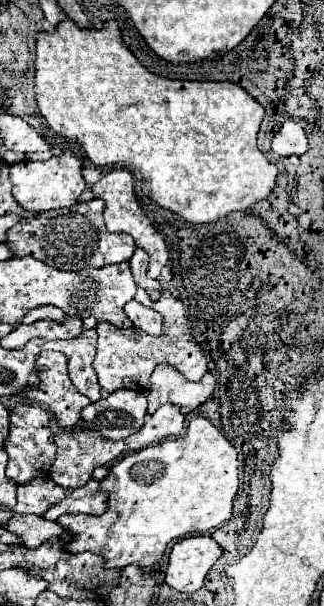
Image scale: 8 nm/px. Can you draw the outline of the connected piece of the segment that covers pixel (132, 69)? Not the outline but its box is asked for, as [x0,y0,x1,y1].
[35,17,277,225]

